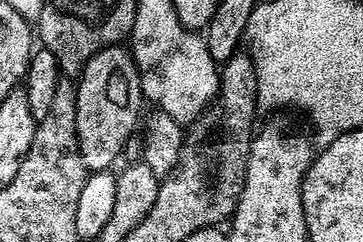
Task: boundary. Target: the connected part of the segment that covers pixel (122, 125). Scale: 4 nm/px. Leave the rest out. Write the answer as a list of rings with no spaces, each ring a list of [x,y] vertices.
[[[127,46],[102,49],[84,65],[76,83],[76,136],[78,149],[89,172],[107,171],[133,138],[140,119],[140,74]]]

